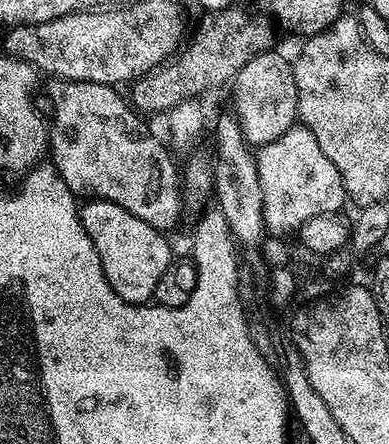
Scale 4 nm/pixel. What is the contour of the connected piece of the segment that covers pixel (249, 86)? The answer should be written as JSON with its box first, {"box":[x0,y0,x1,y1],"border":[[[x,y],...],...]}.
{"box":[234,50,299,146],"border":[[[279,50],[262,52],[253,57],[235,75],[234,115],[243,128],[243,136],[248,144],[262,146],[281,138],[291,128],[296,127],[299,107],[297,106],[297,86],[295,70],[290,59],[279,53]]]}

